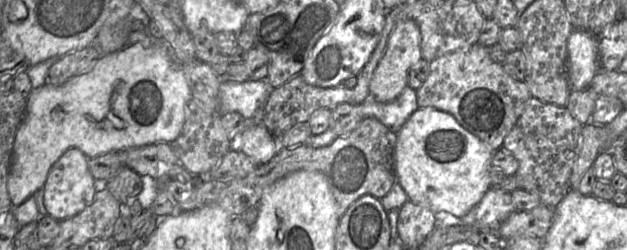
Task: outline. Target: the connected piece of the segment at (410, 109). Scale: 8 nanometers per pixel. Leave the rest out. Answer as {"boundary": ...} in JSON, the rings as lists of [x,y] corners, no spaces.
{"boundary":[[[409,86],[390,102],[380,103],[369,96],[361,103],[363,119],[375,118],[394,133],[401,129],[418,108],[416,90]]]}

